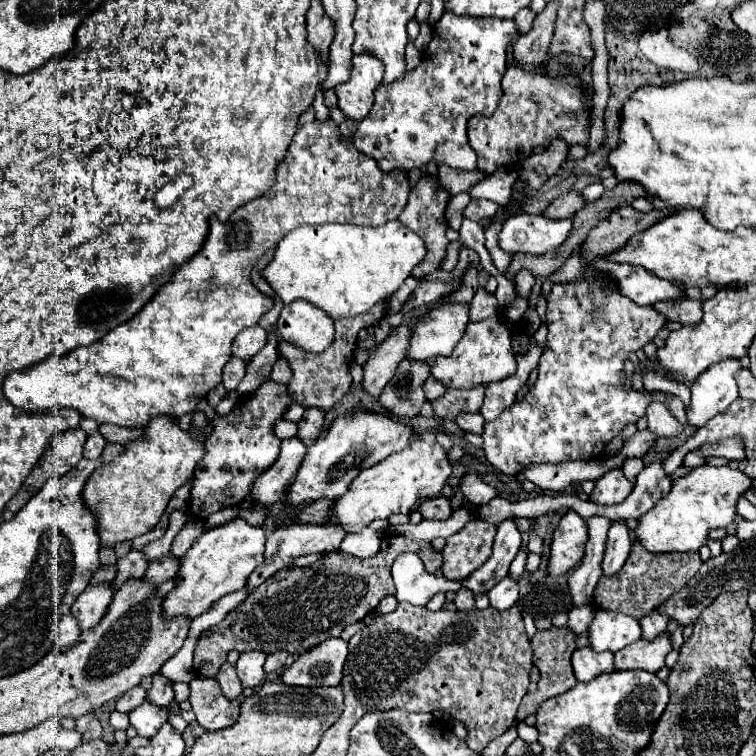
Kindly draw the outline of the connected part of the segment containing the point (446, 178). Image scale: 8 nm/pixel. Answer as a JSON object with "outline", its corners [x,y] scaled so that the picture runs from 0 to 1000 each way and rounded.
{"outline":[[[582,218],[579,221],[579,237],[585,242],[585,247],[595,255],[595,258],[603,258],[603,255],[611,255],[611,253],[619,253],[624,245],[630,245],[632,239],[643,237],[646,229],[635,229],[635,226],[606,226],[606,224],[598,224],[593,218]]]}

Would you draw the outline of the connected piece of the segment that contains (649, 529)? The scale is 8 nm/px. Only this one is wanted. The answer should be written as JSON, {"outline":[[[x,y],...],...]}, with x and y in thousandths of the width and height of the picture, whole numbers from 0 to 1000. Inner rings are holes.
{"outline":[[[963,615],[921,618],[910,628],[894,634],[886,652],[873,660],[868,671],[860,673],[852,684],[847,684],[841,710],[862,731],[923,729],[934,718],[939,702],[963,697],[974,689],[974,665],[979,655],[992,644],[995,634],[979,620],[968,620]]]}

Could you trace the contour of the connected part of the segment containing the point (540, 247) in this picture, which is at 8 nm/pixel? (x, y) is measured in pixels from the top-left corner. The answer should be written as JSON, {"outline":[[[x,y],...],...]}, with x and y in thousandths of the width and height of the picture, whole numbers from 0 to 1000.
{"outline":[[[690,279],[669,290],[659,311],[659,324],[675,337],[688,332],[725,335],[746,321],[754,303],[754,290],[728,290],[720,284],[698,284]]]}

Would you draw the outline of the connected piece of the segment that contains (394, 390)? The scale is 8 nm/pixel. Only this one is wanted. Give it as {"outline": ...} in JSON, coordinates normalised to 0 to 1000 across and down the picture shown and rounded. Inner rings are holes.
{"outline":[[[534,472],[521,499],[508,512],[503,533],[526,554],[545,554],[563,533],[558,507],[569,499],[569,483],[563,478],[540,478]]]}

